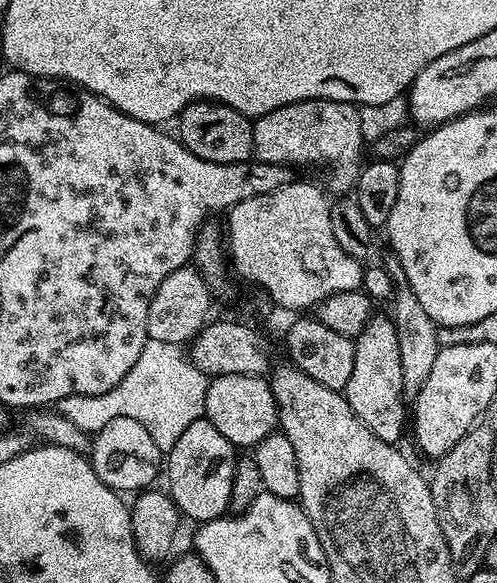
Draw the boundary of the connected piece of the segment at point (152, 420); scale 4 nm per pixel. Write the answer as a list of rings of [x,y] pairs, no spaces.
[[[149,338],[134,367],[126,373],[125,379],[118,386],[98,396],[68,396],[56,402],[55,410],[89,435],[106,427],[112,419],[136,419],[149,431],[160,451],[167,453],[182,432],[190,427],[190,423],[203,416],[208,390],[207,374],[201,372],[191,358],[182,352],[183,348],[179,345]]]

